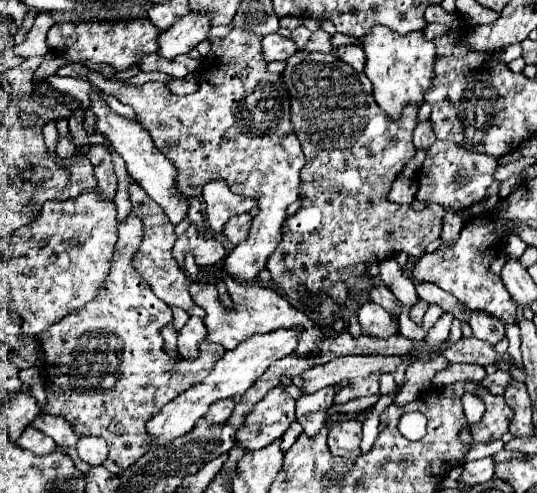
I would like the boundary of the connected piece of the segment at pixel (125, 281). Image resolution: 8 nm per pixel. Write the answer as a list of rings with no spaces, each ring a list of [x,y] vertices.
[[[133,213],[119,225],[119,241],[111,257],[111,269],[101,289],[97,291],[97,297],[87,303],[87,307],[73,311],[71,319],[61,319],[59,323],[47,327],[43,335],[39,335],[39,345],[47,365],[43,367],[47,393],[43,413],[63,417],[73,425],[73,431],[77,435],[103,437],[109,447],[109,459],[117,467],[129,467],[149,451],[149,433],[145,429],[145,423],[151,419],[151,415],[159,413],[167,401],[175,397],[171,395],[171,385],[167,383],[167,367],[181,359],[180,356],[172,359],[169,357],[165,341],[161,337],[161,329],[173,319],[171,307],[155,297],[151,287],[147,287],[147,283],[143,283],[143,279],[139,279],[137,271],[131,267],[131,259],[139,247],[139,239],[143,239],[141,225],[143,223],[139,223],[139,217]]]

